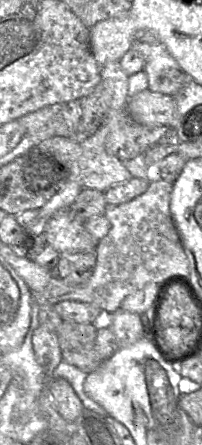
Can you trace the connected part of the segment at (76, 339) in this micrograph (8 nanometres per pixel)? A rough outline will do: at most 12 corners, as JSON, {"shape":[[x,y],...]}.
{"shape":[[63,320],[66,363],[90,374],[104,362],[96,324]]}

